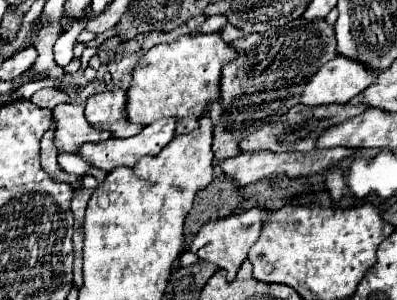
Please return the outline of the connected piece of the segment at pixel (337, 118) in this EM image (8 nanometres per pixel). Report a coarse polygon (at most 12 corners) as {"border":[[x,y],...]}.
{"border":[[365,105],[291,107],[277,123],[241,139],[239,149],[311,151],[325,129]]}

